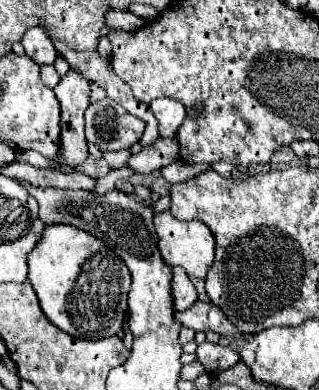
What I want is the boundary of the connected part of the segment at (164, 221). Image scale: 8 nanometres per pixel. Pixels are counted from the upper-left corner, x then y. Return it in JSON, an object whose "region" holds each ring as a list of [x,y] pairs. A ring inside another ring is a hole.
{"region":[[[160,212],[154,216],[154,228],[158,234],[158,250],[168,266],[182,266],[188,276],[206,278],[214,262],[214,234],[204,222],[180,222],[170,212]]]}

